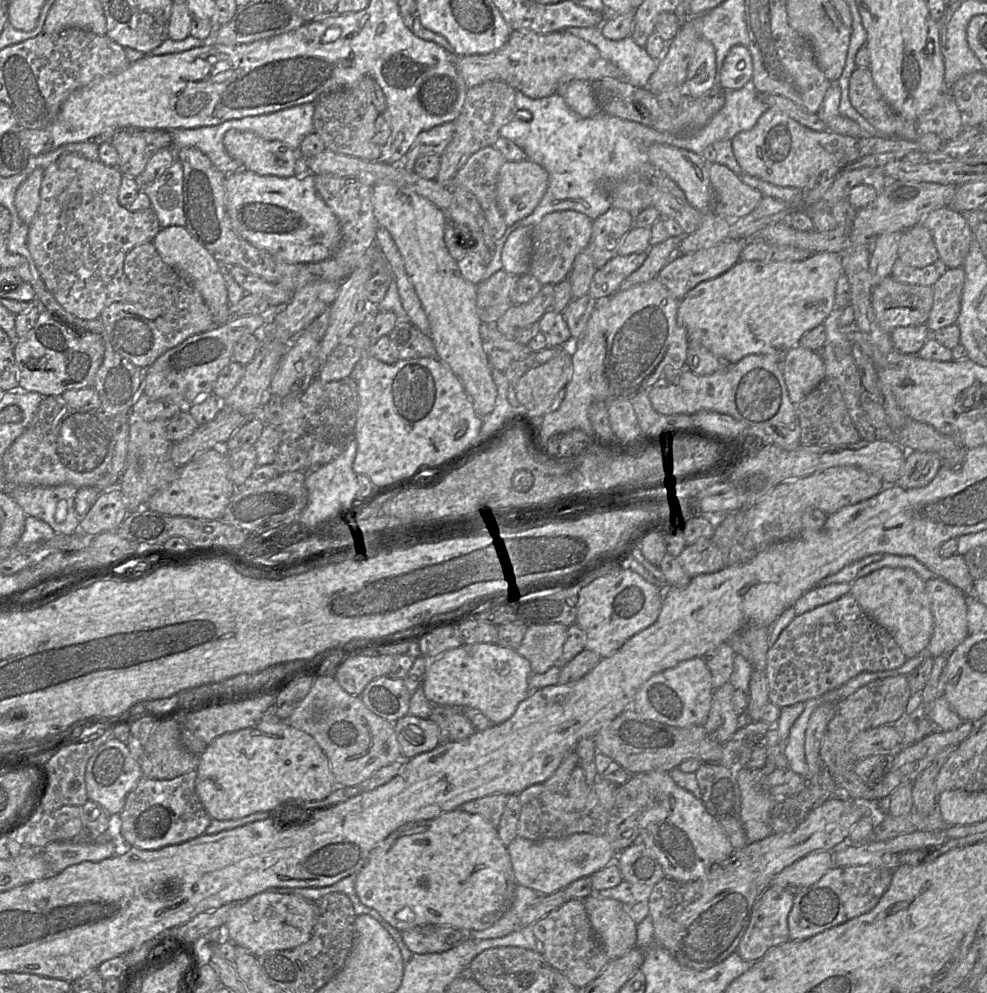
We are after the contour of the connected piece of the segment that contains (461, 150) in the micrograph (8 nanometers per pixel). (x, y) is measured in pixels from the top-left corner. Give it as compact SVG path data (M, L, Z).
M486 81L468 88L461 113L453 121L455 126L453 137L440 155L440 169L435 179L437 182L450 187L456 173L474 153L484 147L493 146L500 136L500 129L517 115L515 94L515 89L501 81Z

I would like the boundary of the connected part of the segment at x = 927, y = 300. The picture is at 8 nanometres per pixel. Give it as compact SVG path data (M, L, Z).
M890 275L872 288L871 300L878 324L891 334L897 327L926 323L933 306L933 288L898 282Z

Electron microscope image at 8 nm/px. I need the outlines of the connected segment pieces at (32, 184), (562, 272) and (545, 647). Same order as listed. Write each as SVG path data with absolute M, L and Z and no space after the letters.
M43 168L34 169L18 187L15 194L15 207L19 218L29 225L40 204L40 188L43 179Z
M556 211L545 215L532 229L532 256L529 273L541 285L556 285L568 277L575 258L588 247L592 236L592 220L571 211Z
M561 623L530 624L516 649L530 663L533 674L545 673L562 654L567 627Z

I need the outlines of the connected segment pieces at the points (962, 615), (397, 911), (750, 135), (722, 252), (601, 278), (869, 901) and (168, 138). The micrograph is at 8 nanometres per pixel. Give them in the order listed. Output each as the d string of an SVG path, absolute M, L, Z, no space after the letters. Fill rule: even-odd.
M937 576L936 578L927 580L925 582L926 589L930 595L931 600L931 609L934 617L934 630L932 637L928 646L922 650L918 655L913 658L908 659L907 661L899 668L886 670L886 671L894 671L897 670L897 675L908 675L910 674L917 666L919 666L926 658L936 658L943 654L951 654L951 652L961 643L963 642L969 635L968 631L968 622L967 622L967 596L964 594L962 590L958 587L954 586L947 580Z
M457 808L434 819L406 823L379 842L370 852L364 867L356 874L355 892L362 904L376 910L386 922L399 931L425 924L436 924L469 933L491 927L510 909L514 903L516 885L509 853L499 839L496 828L481 815L470 814Z
M768 107L755 126L731 140L734 156L744 173L781 187L803 190L831 167L844 167L857 156L858 138L809 129L784 112Z
M745 239L728 240L710 248L678 255L663 267L657 278L675 299L682 300L699 283L723 274L736 264L740 260L741 252L745 245Z
M641 252L629 256L617 255L610 259L603 267L596 270L588 293L596 300L611 296L632 273L644 264L647 256L647 252Z
M833 866L813 885L794 896L788 915L789 940L805 940L872 910L888 889L893 870L863 866Z
M123 128L112 133L109 141L118 152L119 171L136 179L153 154L172 146L172 135L159 129Z

